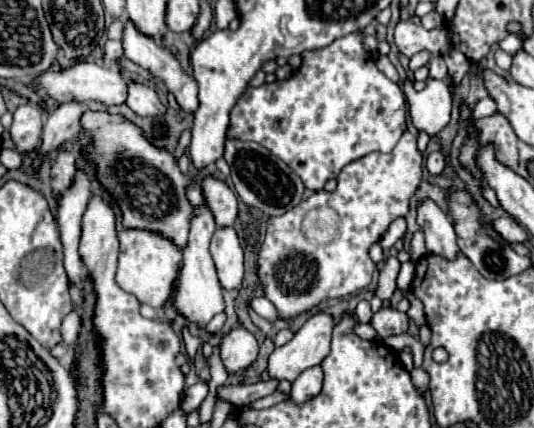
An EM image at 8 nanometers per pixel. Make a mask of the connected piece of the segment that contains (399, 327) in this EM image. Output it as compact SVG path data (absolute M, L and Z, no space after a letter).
M381 307L377 313L373 313L373 319L371 319L371 325L375 327L375 331L387 339L391 335L401 335L407 331L409 327L409 317L407 313L401 313L397 309L391 309L391 307Z

